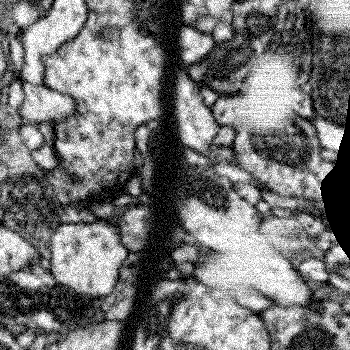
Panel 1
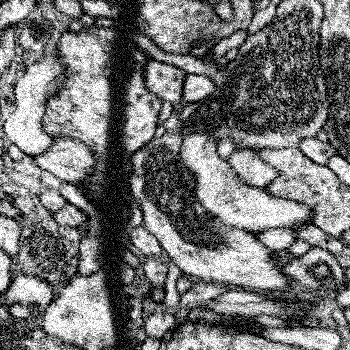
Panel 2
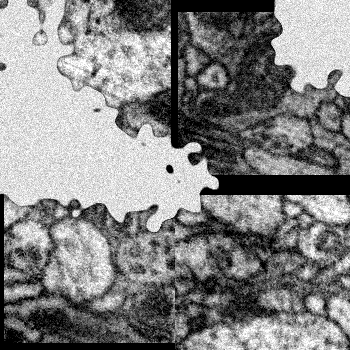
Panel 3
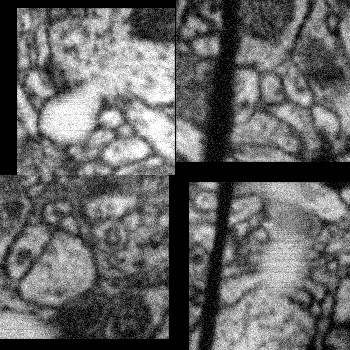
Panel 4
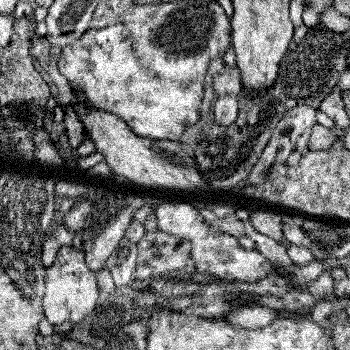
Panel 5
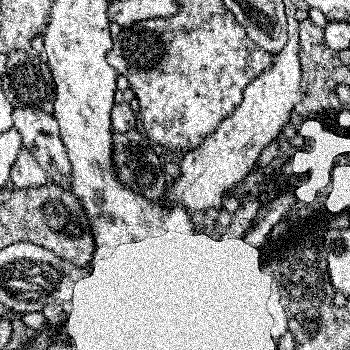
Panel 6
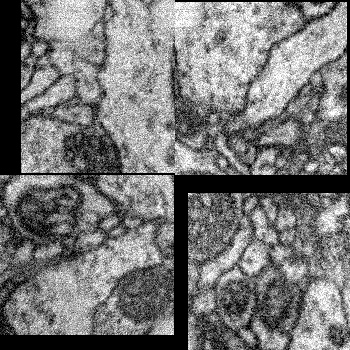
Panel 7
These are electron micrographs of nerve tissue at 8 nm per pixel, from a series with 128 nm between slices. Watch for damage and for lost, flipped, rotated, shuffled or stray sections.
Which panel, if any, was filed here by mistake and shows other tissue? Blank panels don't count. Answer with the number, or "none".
none

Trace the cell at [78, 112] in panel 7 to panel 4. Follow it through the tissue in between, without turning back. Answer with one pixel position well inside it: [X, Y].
[272, 87]

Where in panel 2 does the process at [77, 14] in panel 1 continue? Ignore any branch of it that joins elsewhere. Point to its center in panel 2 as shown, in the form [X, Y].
[24, 131]

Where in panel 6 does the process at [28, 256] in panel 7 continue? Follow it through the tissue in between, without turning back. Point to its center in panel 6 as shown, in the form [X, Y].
[0, 333]

